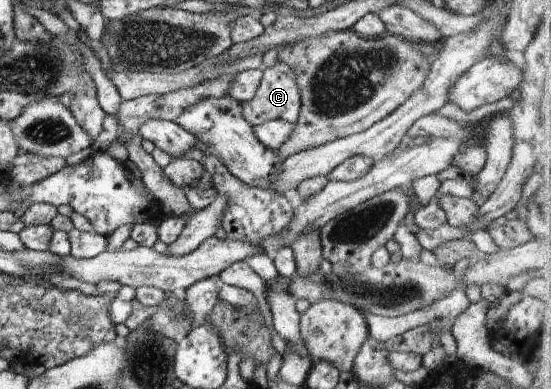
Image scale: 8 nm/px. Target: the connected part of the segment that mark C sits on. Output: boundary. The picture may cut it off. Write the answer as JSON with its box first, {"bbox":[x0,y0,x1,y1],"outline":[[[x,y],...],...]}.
{"bbox":[240,61,301,126],"outline":[[[283,61],[275,62],[273,67],[264,67],[263,78],[257,91],[249,101],[241,103],[240,106],[243,119],[251,126],[279,119],[296,124],[301,111],[301,89],[299,89],[295,71]]]}

